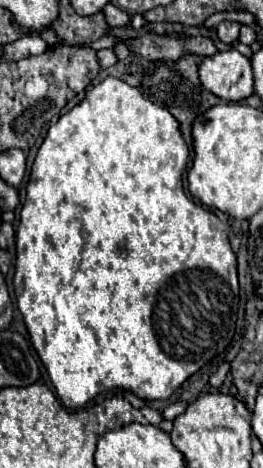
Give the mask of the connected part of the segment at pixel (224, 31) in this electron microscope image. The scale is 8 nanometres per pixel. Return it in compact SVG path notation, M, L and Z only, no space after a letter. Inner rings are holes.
M222 21L216 27L216 35L222 43L234 43L238 39L238 31L240 31L240 23L236 21Z

